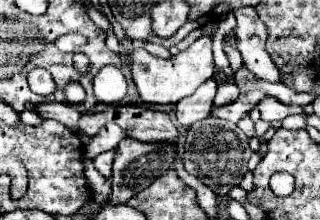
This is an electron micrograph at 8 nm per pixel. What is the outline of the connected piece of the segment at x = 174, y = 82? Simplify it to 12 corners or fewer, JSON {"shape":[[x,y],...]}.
{"shape":[[211,37],[171,59],[129,55],[141,101],[173,105],[213,77]]}

